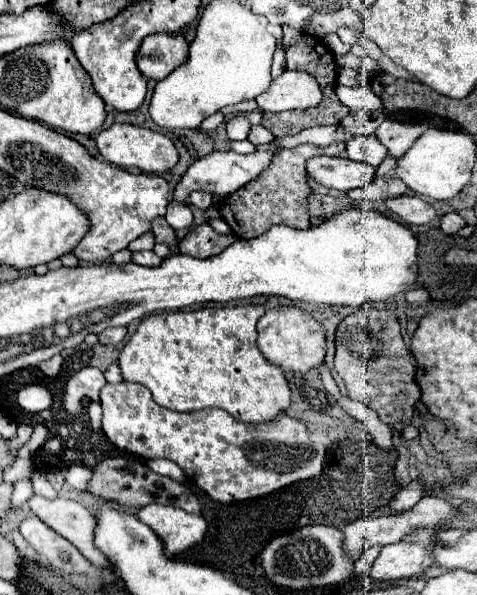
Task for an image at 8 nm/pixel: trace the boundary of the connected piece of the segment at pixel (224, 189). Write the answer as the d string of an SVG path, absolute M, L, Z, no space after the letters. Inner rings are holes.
M212 152L204 158L198 158L188 172L184 174L184 178L180 180L173 193L173 199L182 203L186 203L189 195L194 190L202 190L208 192L212 196L218 196L218 204L222 204L230 194L234 194L238 188L242 188L244 184L248 184L250 180L256 178L256 168L266 168L268 166L270 156L264 152L252 152L252 154L238 154L238 152Z

